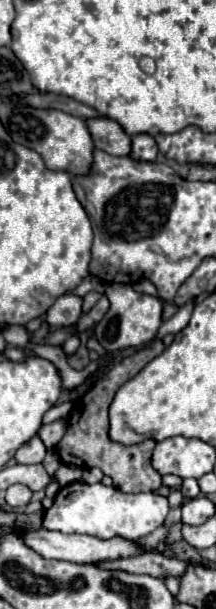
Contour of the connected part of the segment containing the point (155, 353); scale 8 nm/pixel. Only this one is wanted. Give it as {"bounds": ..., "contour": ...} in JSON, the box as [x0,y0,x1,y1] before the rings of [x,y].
{"bounds":[55,341,165,491],"contour":[[[153,341],[149,347],[135,351],[129,357],[123,357],[123,361],[117,361],[91,389],[85,391],[85,395],[81,399],[75,401],[73,411],[71,411],[71,423],[67,427],[65,437],[57,443],[55,451],[61,457],[63,463],[67,465],[75,465],[75,467],[99,467],[105,475],[109,475],[115,483],[117,489],[121,491],[155,491],[161,487],[161,475],[153,469],[151,465],[151,455],[155,449],[153,439],[135,443],[135,445],[123,445],[117,441],[111,441],[109,437],[109,405],[113,401],[113,393],[117,393],[117,389],[131,381],[151,359],[159,357],[163,353],[165,345],[163,341]]]}

